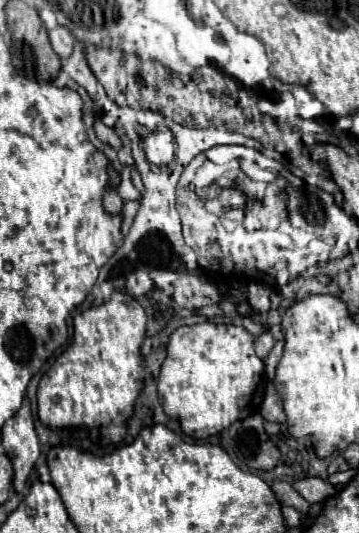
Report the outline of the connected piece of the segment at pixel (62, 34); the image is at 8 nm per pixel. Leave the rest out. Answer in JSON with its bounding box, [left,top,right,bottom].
[48,28,74,58]

